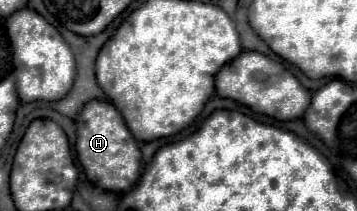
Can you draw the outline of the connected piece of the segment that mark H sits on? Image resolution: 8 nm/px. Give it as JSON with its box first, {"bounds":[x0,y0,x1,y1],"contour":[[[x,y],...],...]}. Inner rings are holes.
{"bounds":[77,101,141,191],"contour":[[[89,101],[77,117],[77,157],[91,183],[105,191],[129,191],[141,173],[141,151],[121,113],[109,101]]]}

